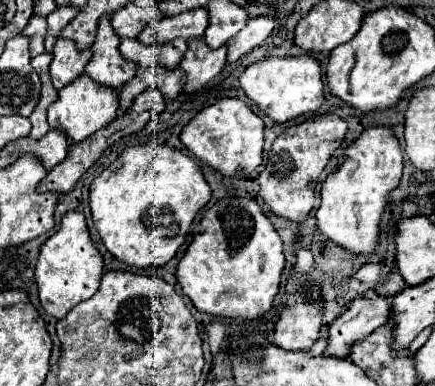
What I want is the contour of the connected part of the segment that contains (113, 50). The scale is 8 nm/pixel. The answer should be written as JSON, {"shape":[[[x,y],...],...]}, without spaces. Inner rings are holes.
{"shape":[[[103,17],[103,21],[99,21],[97,39],[91,49],[93,57],[87,63],[87,75],[91,75],[97,83],[119,89],[135,77],[137,65],[121,57],[119,35],[111,25],[111,17]]]}

